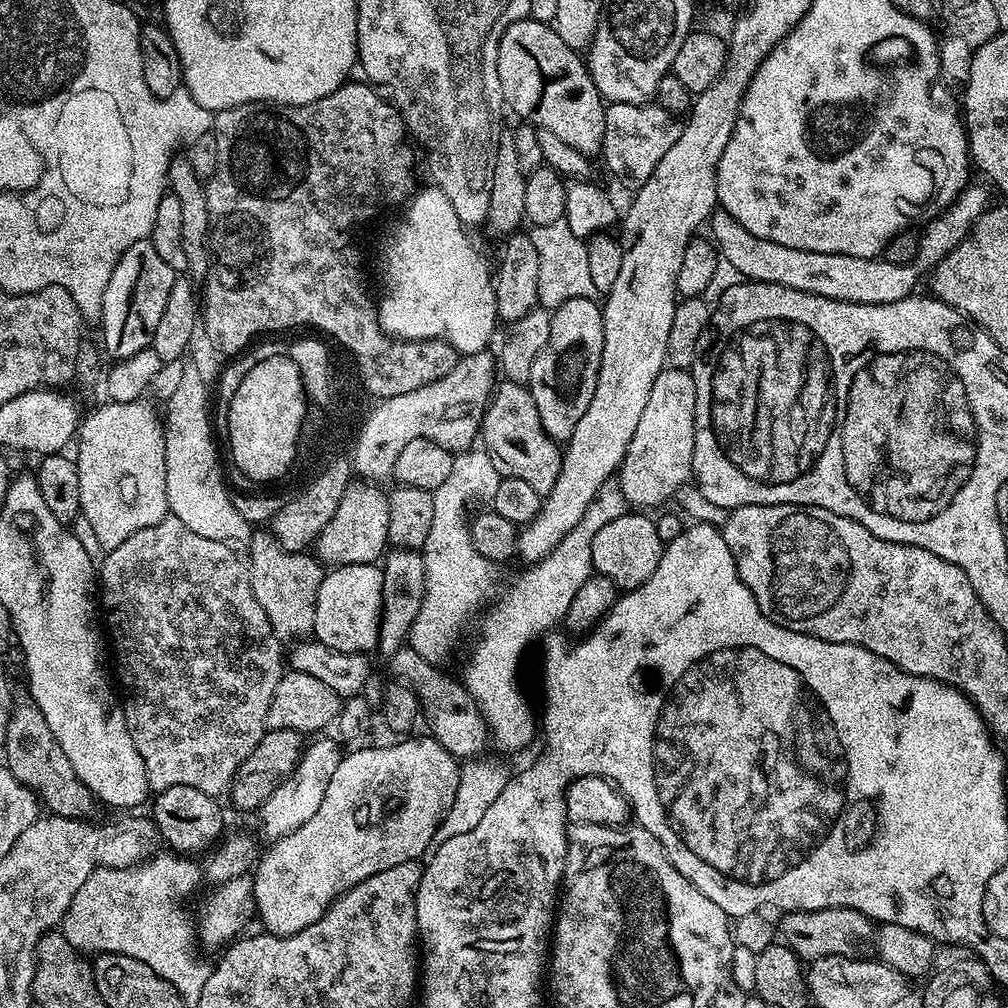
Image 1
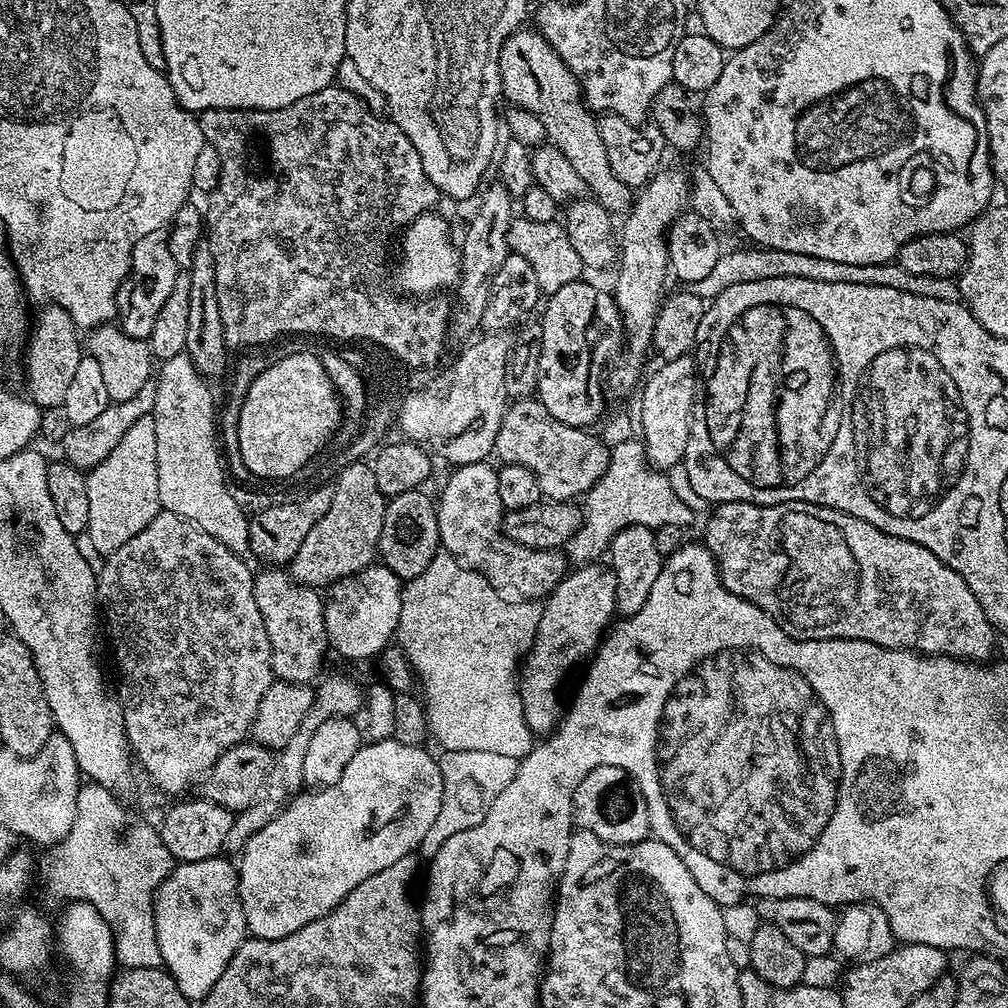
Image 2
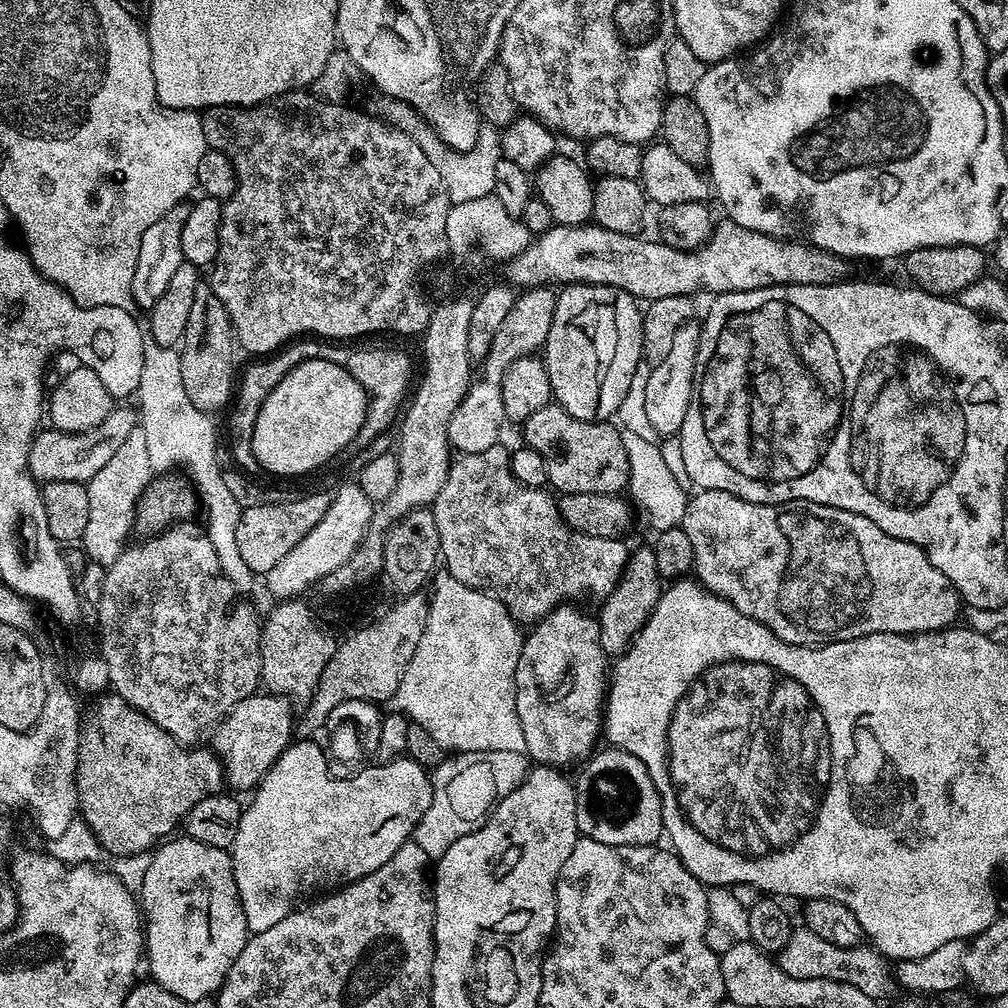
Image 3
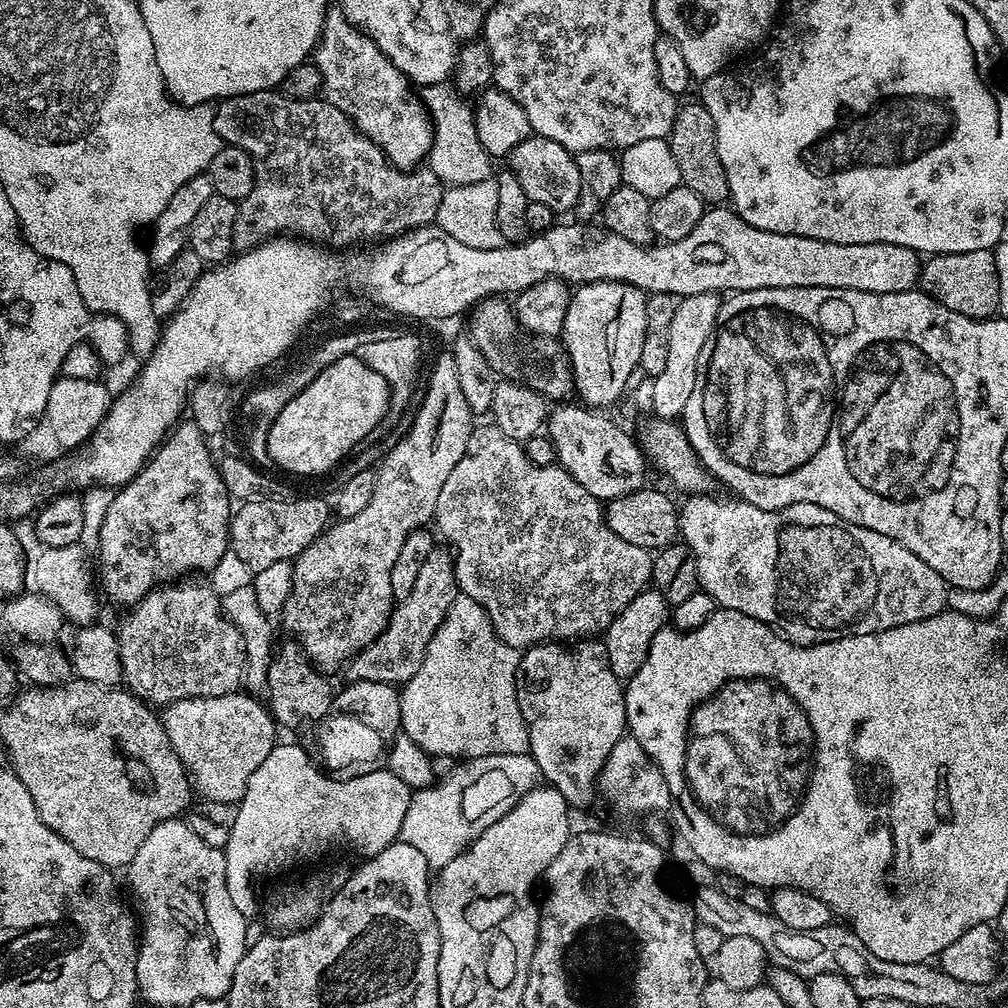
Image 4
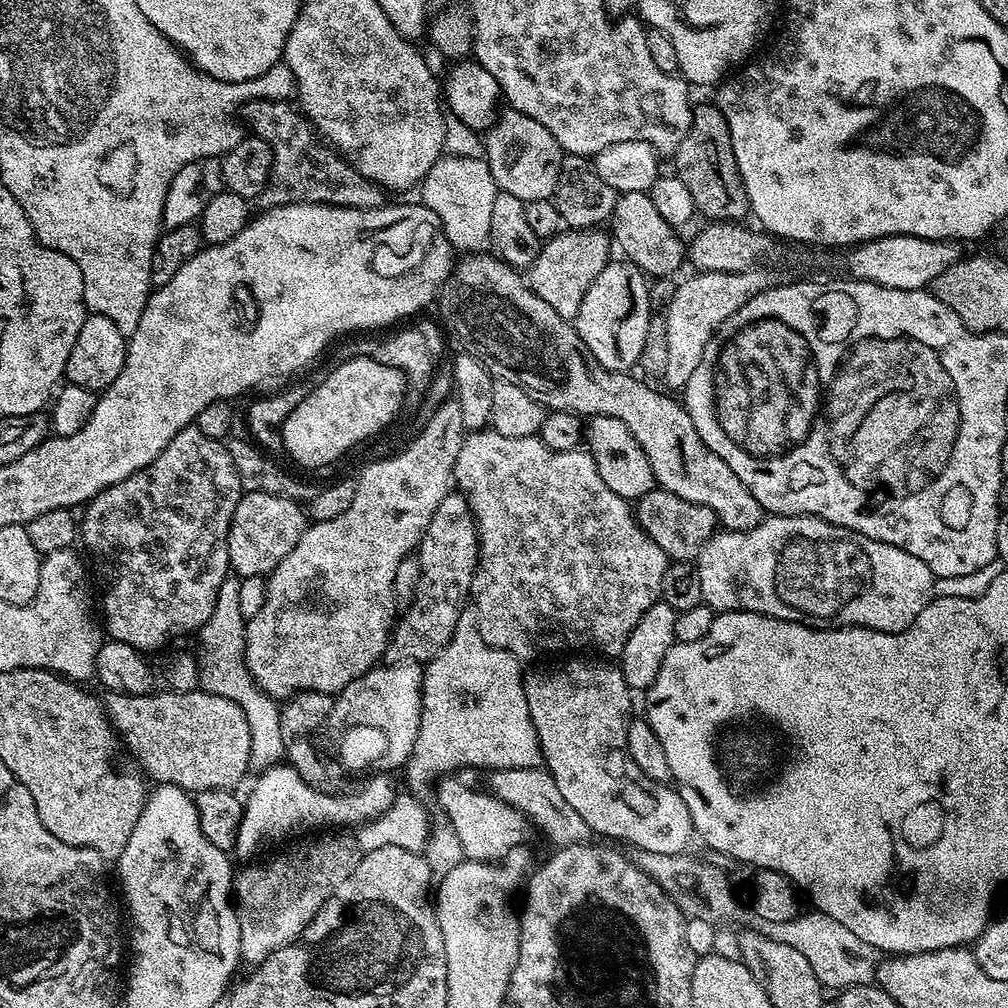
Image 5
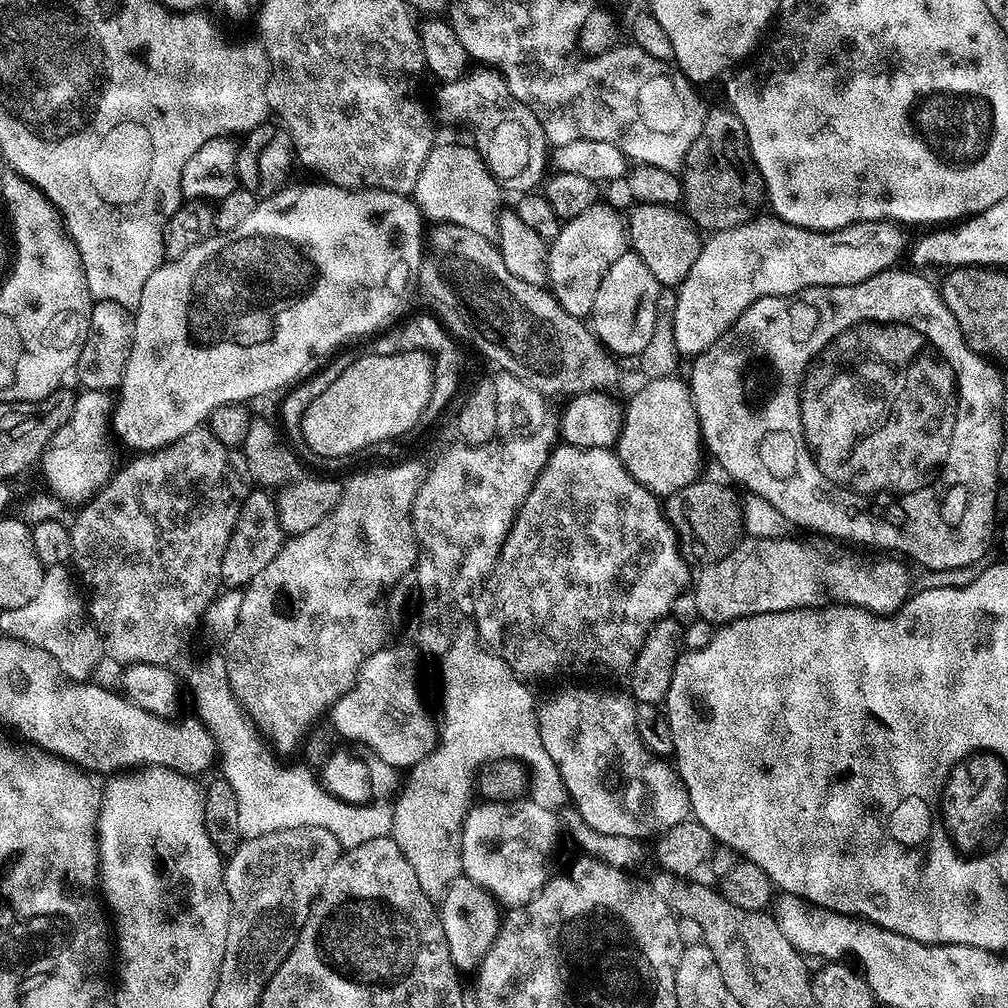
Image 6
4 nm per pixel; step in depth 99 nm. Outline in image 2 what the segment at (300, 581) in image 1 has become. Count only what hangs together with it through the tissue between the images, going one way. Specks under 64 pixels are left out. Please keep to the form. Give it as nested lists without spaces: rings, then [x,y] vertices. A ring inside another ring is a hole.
[[[283,567],[261,569],[255,573],[252,585],[254,602],[258,602],[262,622],[266,622],[266,638],[270,638],[272,675],[276,680],[311,685],[321,675],[324,651],[330,648],[324,625],[325,601],[315,587],[300,584]]]

